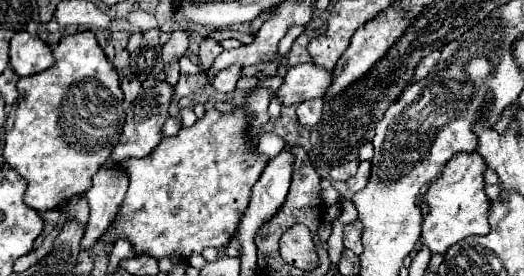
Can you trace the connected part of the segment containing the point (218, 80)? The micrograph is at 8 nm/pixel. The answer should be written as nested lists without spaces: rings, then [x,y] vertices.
[[[229,66],[225,70],[221,70],[213,80],[211,80],[211,86],[217,90],[217,92],[223,92],[223,94],[229,94],[233,92],[237,80],[241,78],[241,66]]]

